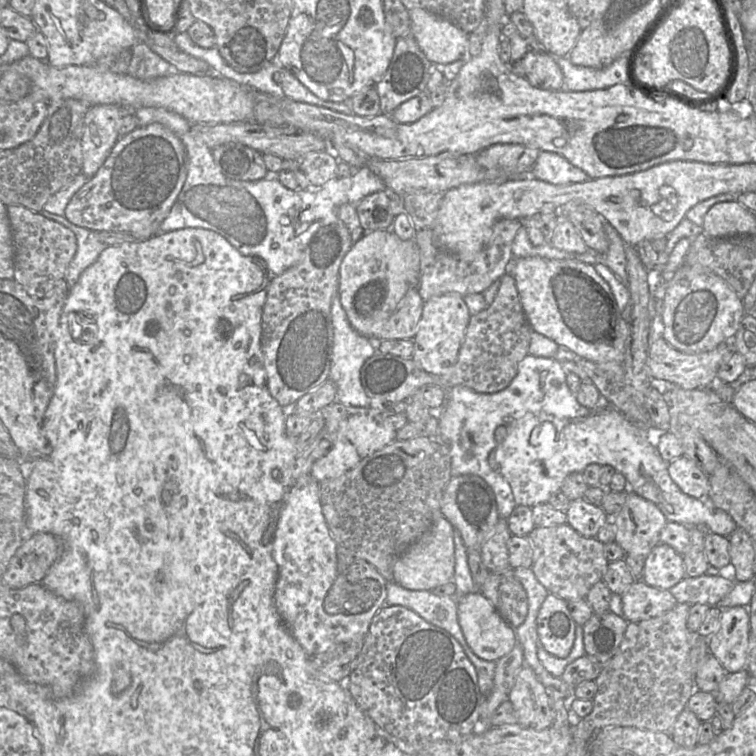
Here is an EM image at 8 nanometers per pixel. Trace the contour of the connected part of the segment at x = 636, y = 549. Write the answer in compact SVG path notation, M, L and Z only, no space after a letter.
M627 490L625 504L612 522L615 542L625 554L646 557L660 543L667 519L653 502Z

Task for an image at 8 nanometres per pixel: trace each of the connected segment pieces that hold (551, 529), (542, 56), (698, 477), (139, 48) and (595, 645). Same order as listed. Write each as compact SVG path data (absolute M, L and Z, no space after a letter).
M568 523L534 527L528 537L533 547L531 569L549 593L567 602L586 599L592 586L603 580L609 562L604 554L604 544L596 537L584 537Z
M529 51L521 60L524 77L533 86L544 90L563 88L563 72L549 54Z
M686 455L669 462L668 472L677 486L689 496L699 499L709 492L709 475Z
M137 43L132 48L128 67L130 76L140 80L152 80L174 72L172 65L157 55L145 43Z
M611 611L593 613L583 625L585 654L605 665L617 652L628 621Z

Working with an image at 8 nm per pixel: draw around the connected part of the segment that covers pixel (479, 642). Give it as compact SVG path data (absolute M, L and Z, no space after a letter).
M473 591L458 601L458 621L468 646L483 660L496 662L517 644L516 628L499 615L480 591Z

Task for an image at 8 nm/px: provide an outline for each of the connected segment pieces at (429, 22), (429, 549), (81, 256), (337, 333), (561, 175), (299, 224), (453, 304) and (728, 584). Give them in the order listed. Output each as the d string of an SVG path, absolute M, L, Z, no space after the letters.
M425 9L409 11L410 31L427 59L436 66L462 59L468 35L449 19Z
M441 516L395 561L393 581L406 589L419 591L432 591L439 585L453 581L454 549L454 527L445 516Z
M73 223L70 224L70 228L76 237L77 249L64 277L69 288L78 281L82 272L91 266L107 247L100 240L98 232L74 225Z
M338 291L334 293L331 303L331 321L333 326L333 347L328 379L337 387L336 399L345 406L370 407L371 399L365 392L361 382L361 368L367 359L378 352L375 345L378 340L359 334L351 326L342 307Z
M549 151L539 153L530 176L555 185L581 183L590 179L582 169L566 158Z
M141 107L133 110L138 126L159 123L171 130L183 143L186 151L187 176L185 183L168 216L159 226L159 232L171 232L183 228L203 228L217 232L245 256L264 260L274 276L297 264L314 234L321 228L339 221L338 208L345 203L356 205L364 197L386 190L383 180L367 166L355 169L348 178L333 178L319 188L290 190L284 187L276 176L258 181L238 181L230 179L216 165L212 149L190 134L191 123L177 113L164 108Z
M458 293L435 296L423 304L421 319L413 337L414 353L412 359L428 373L441 375L455 365L464 342L471 314Z
M729 569L720 575L705 573L698 577L685 576L669 591L678 603L687 603L691 606L706 604L713 607L733 589L735 582Z

